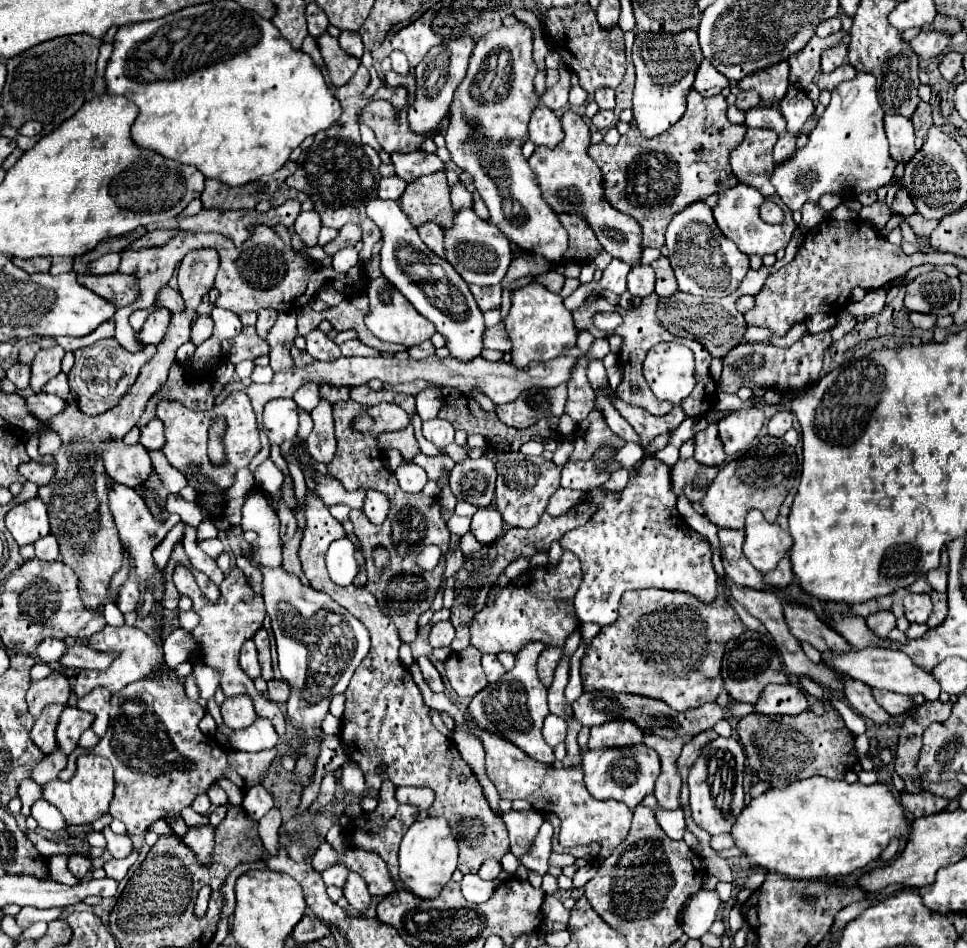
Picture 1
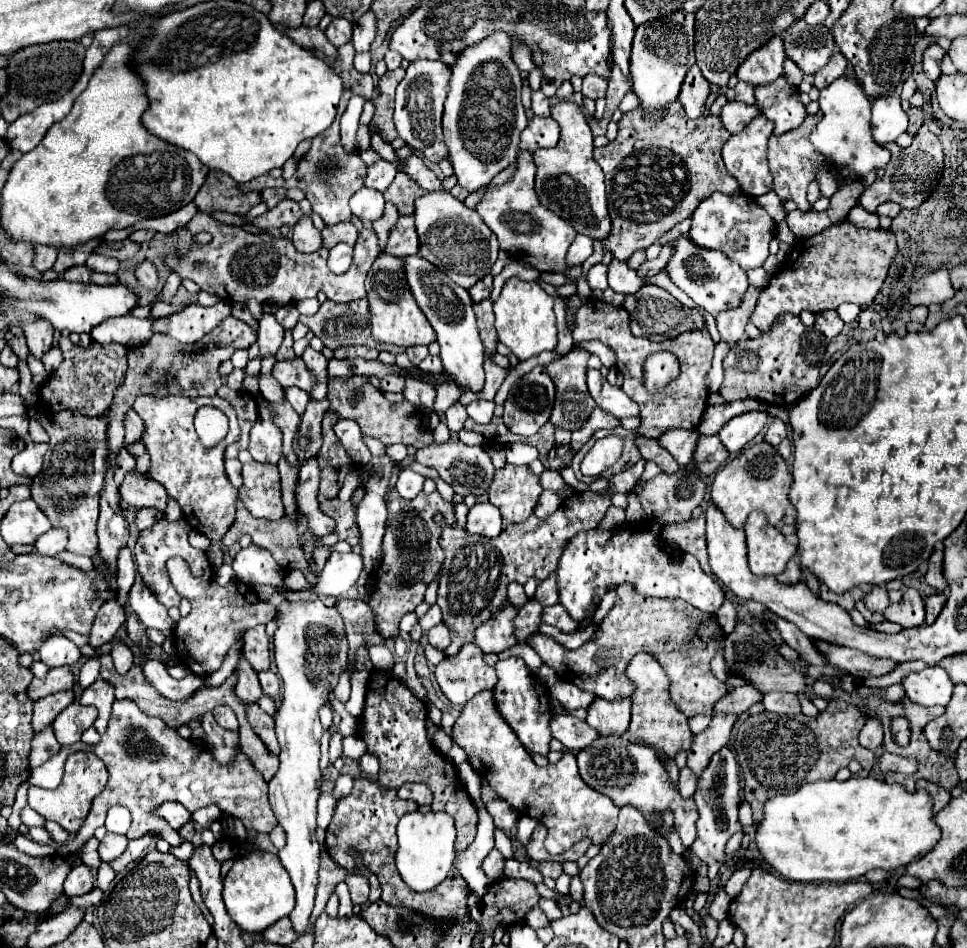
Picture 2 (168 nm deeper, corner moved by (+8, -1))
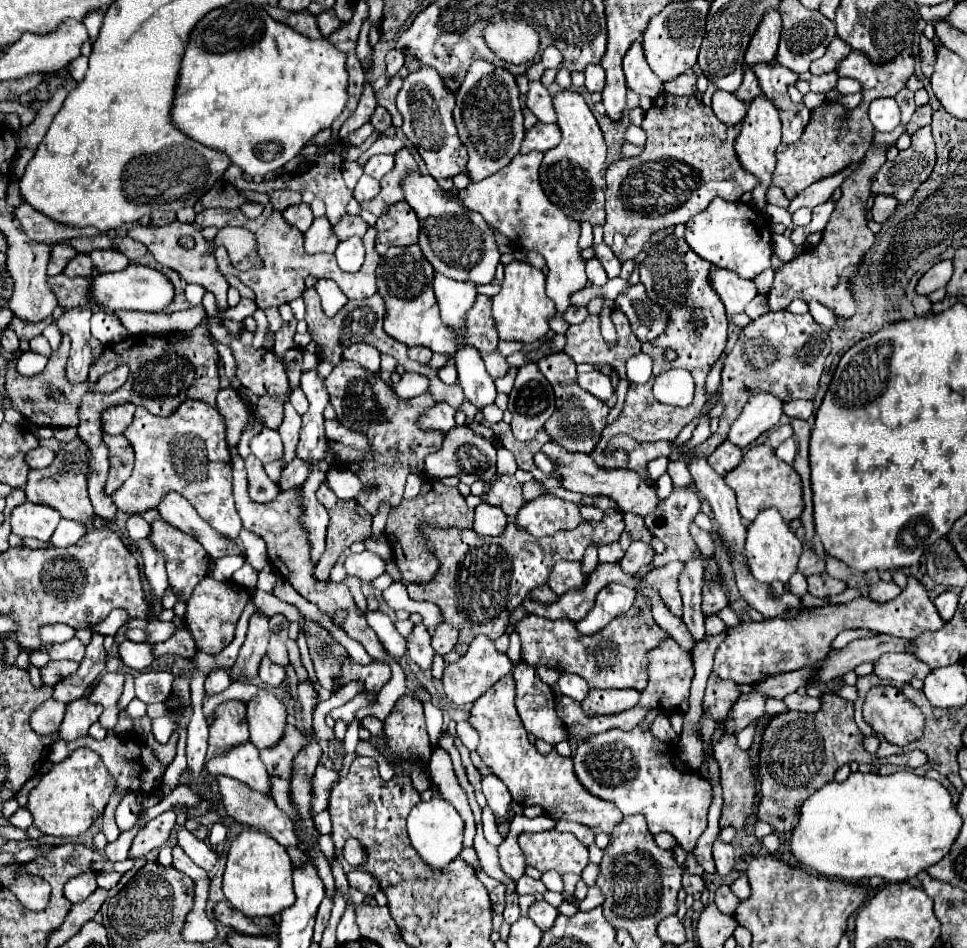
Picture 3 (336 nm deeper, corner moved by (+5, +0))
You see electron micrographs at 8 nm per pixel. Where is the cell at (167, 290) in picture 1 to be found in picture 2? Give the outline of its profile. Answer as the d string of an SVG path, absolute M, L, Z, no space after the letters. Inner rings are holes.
M144 260L136 266L136 278L138 278L140 286L144 286L146 290L154 290L154 286L158 286L156 266L150 260Z

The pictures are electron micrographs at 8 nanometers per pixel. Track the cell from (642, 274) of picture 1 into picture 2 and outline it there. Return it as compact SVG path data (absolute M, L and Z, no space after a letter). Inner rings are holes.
M616 258L608 266L608 282L614 292L624 296L636 294L644 286L644 280L636 274L636 270L632 270L626 262L620 262Z

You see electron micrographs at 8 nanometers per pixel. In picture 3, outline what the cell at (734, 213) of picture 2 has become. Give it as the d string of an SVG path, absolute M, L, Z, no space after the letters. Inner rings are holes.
M715 197L705 211L697 213L687 223L685 239L699 257L717 267L735 271L743 279L755 279L759 273L771 267L773 249L769 221L761 213L755 213L749 205L743 203L735 205L723 201L721 197Z

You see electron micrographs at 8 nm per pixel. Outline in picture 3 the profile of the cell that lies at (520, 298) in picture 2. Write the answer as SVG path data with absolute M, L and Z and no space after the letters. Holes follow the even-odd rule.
M511 261L505 265L505 281L501 293L493 297L491 315L503 341L521 341L529 345L541 339L549 331L549 317L555 315L555 303L545 295L545 273L523 261Z

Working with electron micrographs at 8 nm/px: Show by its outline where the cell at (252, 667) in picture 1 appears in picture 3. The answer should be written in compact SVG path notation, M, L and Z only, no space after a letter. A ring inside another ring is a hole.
M261 691L247 703L247 719L251 729L251 743L257 749L275 747L287 725L287 709L271 691Z

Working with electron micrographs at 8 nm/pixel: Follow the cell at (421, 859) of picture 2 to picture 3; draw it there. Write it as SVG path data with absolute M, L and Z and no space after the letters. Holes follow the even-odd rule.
M445 799L419 801L407 817L407 831L409 831L411 845L423 857L423 861L427 861L427 865L431 865L433 869L441 869L443 865L449 865L461 853L463 827L465 827L465 823L463 823L461 815Z

